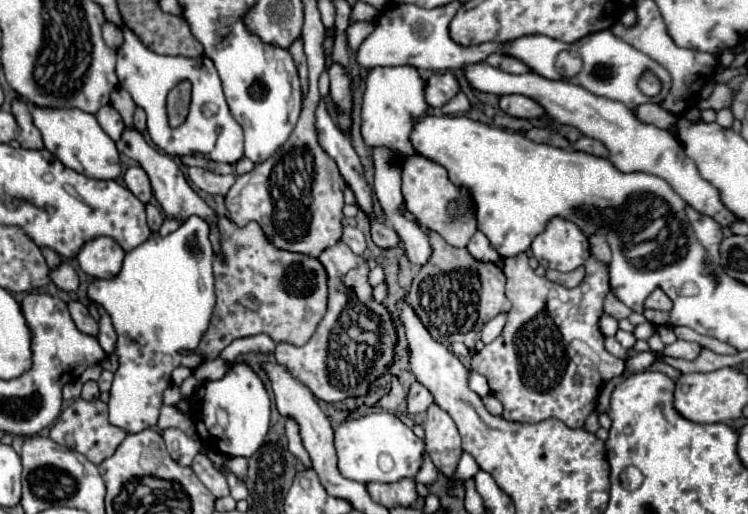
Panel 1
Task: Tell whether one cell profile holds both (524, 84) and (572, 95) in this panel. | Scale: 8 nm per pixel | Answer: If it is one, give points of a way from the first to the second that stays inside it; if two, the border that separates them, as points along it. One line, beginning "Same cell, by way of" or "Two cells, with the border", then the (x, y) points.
Same cell, by way of (547, 90)

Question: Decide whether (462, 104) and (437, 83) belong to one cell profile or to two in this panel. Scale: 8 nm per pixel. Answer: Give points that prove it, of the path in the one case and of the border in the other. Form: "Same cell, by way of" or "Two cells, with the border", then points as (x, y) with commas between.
Two cells, with the border (439, 111), (446, 104), (448, 104), (448, 102), (451, 102), (452, 98), (455, 98), (461, 91)

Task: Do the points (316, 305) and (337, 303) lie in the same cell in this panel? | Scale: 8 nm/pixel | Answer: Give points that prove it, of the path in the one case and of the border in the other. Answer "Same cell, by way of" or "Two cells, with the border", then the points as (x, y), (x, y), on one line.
Two cells, with the border (277, 345), (288, 343), (297, 347), (304, 346), (316, 333), (320, 322), (323, 322), (324, 316), (327, 314), (328, 275), (327, 270), (318, 258)

